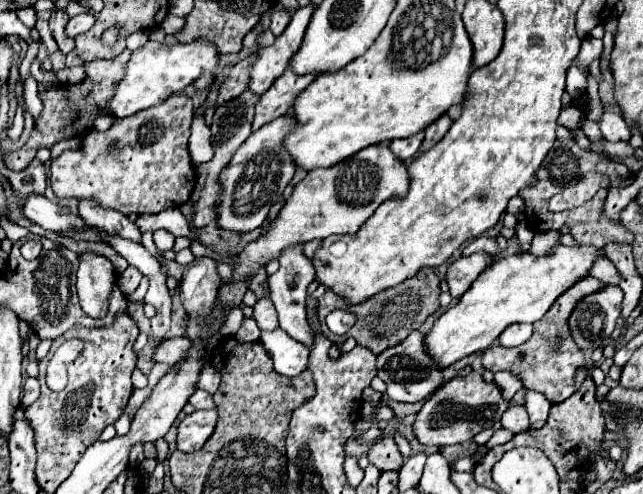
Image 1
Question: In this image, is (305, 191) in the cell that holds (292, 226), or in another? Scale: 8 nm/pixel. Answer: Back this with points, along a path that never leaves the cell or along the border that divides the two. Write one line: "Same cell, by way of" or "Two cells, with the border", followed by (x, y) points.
Same cell, by way of (302, 209)

